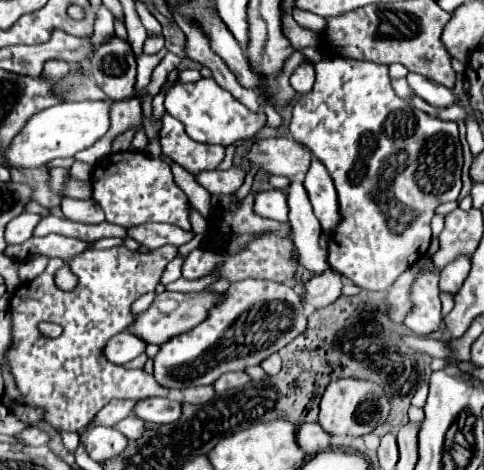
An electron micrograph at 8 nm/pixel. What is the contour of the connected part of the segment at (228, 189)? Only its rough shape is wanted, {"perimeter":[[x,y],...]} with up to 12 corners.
{"perimeter":[[202,171],[196,181],[208,193],[234,193],[244,171]]}

